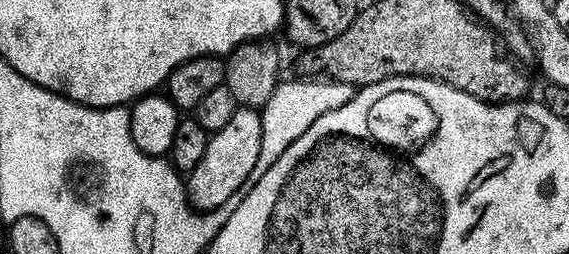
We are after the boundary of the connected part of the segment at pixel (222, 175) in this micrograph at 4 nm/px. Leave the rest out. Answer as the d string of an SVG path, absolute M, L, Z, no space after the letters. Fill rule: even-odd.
M239 107L233 113L233 117L229 117L225 126L211 135L209 145L205 145L201 161L197 161L197 165L186 176L185 186L192 207L200 211L212 211L214 207L225 205L229 197L239 195L244 190L249 172L253 170L253 164L257 162L257 153L261 153L261 114L253 107Z

